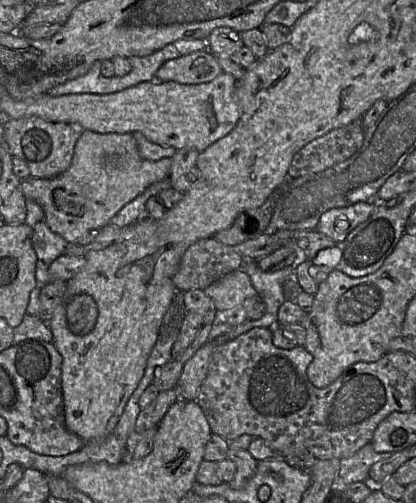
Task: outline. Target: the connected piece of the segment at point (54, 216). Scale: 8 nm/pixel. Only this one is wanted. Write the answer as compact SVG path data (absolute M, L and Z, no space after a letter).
M84 130L65 172L50 179L29 177L22 180L20 186L26 200L33 200L42 207L50 230L68 243L76 243L91 231L108 225L126 204L149 186L169 178L170 167L171 158L158 161L142 159L131 133Z

